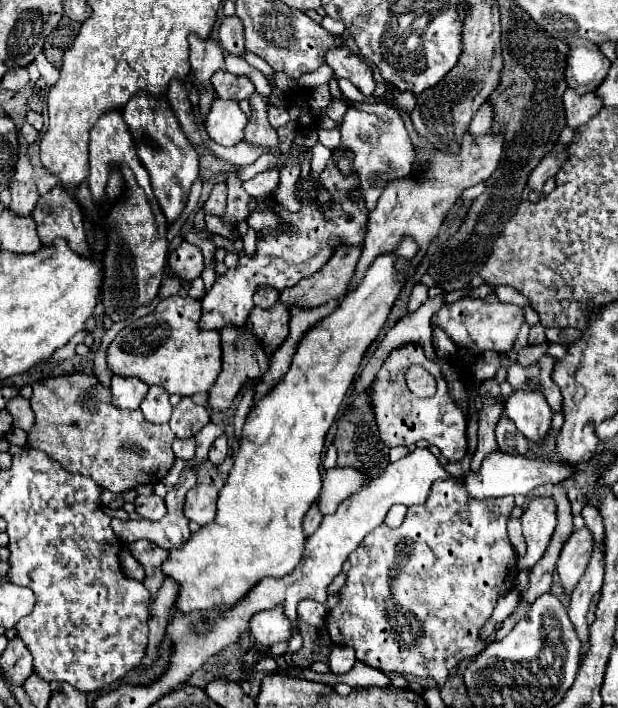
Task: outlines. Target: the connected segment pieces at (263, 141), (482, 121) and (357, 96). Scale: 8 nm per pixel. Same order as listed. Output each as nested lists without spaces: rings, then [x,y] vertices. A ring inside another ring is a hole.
[[[254,92],[250,96],[250,106],[252,106],[252,116],[244,128],[244,142],[252,144],[252,146],[276,150],[278,148],[278,134],[268,124],[268,118],[266,118],[268,102]]]
[[[486,104],[486,106],[480,108],[480,112],[472,118],[468,129],[470,136],[472,136],[472,138],[480,138],[482,134],[488,134],[488,132],[490,132],[490,120],[492,120],[490,104]]]
[[[338,78],[338,85],[342,93],[351,101],[351,102],[380,102],[381,99],[374,99],[372,96],[364,96],[361,92],[347,79]]]

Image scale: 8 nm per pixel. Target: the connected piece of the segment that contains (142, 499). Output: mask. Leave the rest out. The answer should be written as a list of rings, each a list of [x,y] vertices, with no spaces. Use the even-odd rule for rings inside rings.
[[[148,494],[148,496],[136,496],[136,512],[146,518],[146,520],[160,520],[166,514],[166,506],[164,506],[164,498],[156,496],[156,494]]]

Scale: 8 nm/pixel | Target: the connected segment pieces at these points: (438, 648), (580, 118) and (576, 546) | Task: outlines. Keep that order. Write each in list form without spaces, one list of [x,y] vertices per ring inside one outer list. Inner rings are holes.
[[[452,480],[434,482],[432,494],[428,496],[426,504],[410,506],[400,528],[388,528],[386,524],[378,526],[374,532],[368,534],[368,538],[364,538],[364,542],[358,546],[358,550],[354,550],[350,554],[348,560],[350,560],[352,568],[348,572],[346,584],[338,592],[340,600],[326,614],[326,630],[330,634],[330,640],[336,646],[352,646],[356,650],[356,658],[360,662],[364,662],[368,666],[374,666],[382,672],[396,672],[396,674],[412,674],[412,676],[420,676],[420,678],[432,678],[436,684],[442,686],[448,680],[448,674],[454,666],[458,666],[464,658],[472,658],[474,654],[478,654],[486,646],[486,642],[480,638],[480,630],[490,620],[492,610],[494,610],[500,594],[512,590],[514,584],[516,584],[516,576],[518,576],[516,552],[514,552],[514,548],[508,540],[508,534],[506,534],[506,522],[510,518],[512,508],[514,508],[514,496],[512,498],[504,496],[504,498],[476,500],[476,498],[468,498],[466,490],[458,482],[452,482]]]
[[[574,90],[564,92],[564,110],[566,110],[566,124],[576,130],[584,122],[588,122],[594,114],[598,114],[602,108],[600,98],[596,98],[594,92],[588,94],[576,94]]]
[[[588,528],[576,530],[564,544],[556,566],[560,584],[564,588],[564,596],[570,596],[572,590],[576,588],[576,582],[582,578],[588,566],[588,558],[592,558],[592,550],[594,550],[594,544]]]

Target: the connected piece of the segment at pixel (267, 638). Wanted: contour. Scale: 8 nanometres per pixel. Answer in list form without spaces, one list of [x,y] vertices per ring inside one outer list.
[[[280,608],[260,610],[250,620],[250,638],[254,644],[270,648],[276,642],[286,642],[292,634],[292,626]]]

